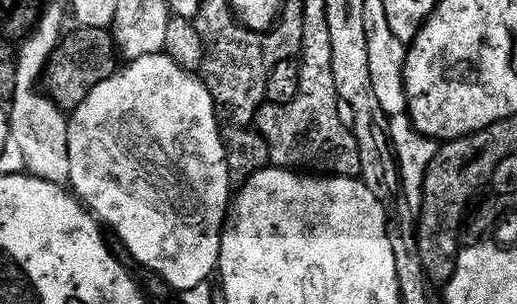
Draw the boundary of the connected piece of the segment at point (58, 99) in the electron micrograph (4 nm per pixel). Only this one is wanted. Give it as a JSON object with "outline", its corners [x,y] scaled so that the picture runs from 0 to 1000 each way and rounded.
{"outline":[[[161,92],[139,115],[126,115],[99,184],[85,247],[87,273],[91,266],[97,289],[95,319],[122,372],[141,372],[176,313],[178,293],[226,234],[224,197],[228,184],[219,115],[203,92]]]}

